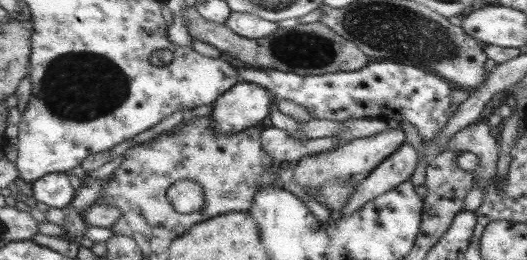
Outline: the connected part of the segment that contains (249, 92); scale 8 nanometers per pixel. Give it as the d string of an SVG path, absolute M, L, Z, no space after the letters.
M238 80L212 102L211 128L207 129L217 133L236 133L248 126L259 126L269 112L270 95L257 84Z

